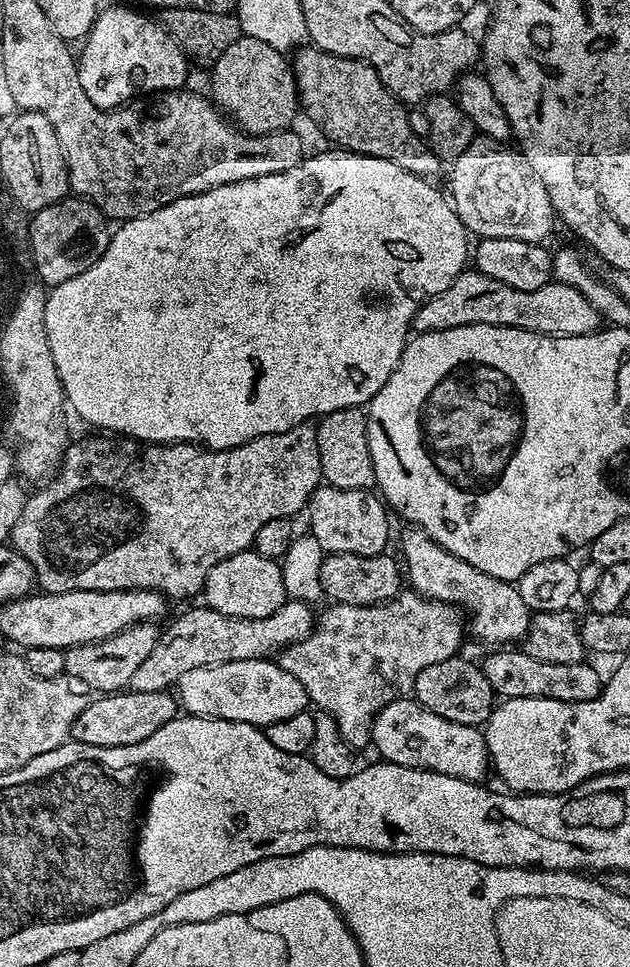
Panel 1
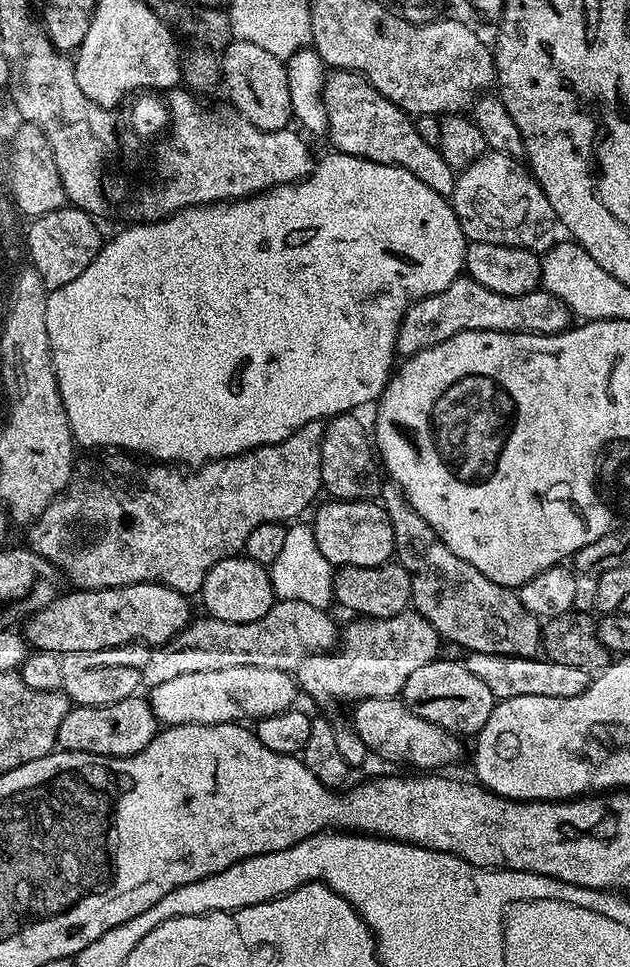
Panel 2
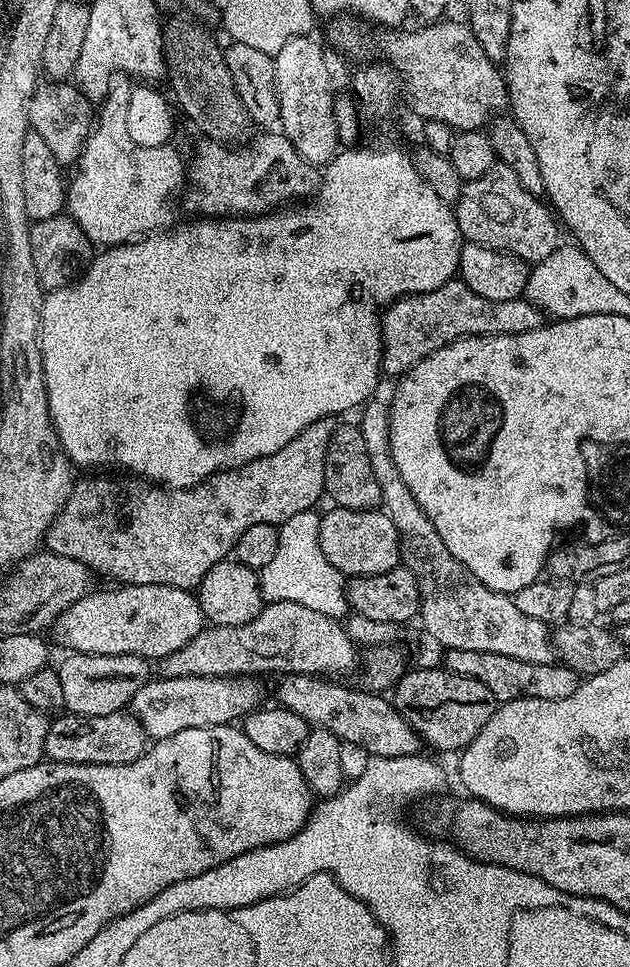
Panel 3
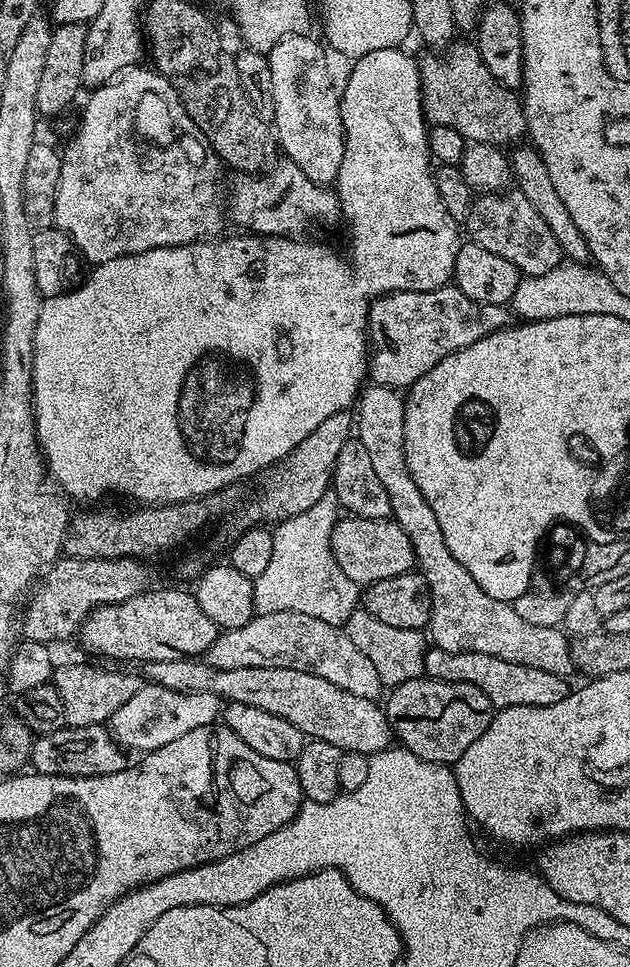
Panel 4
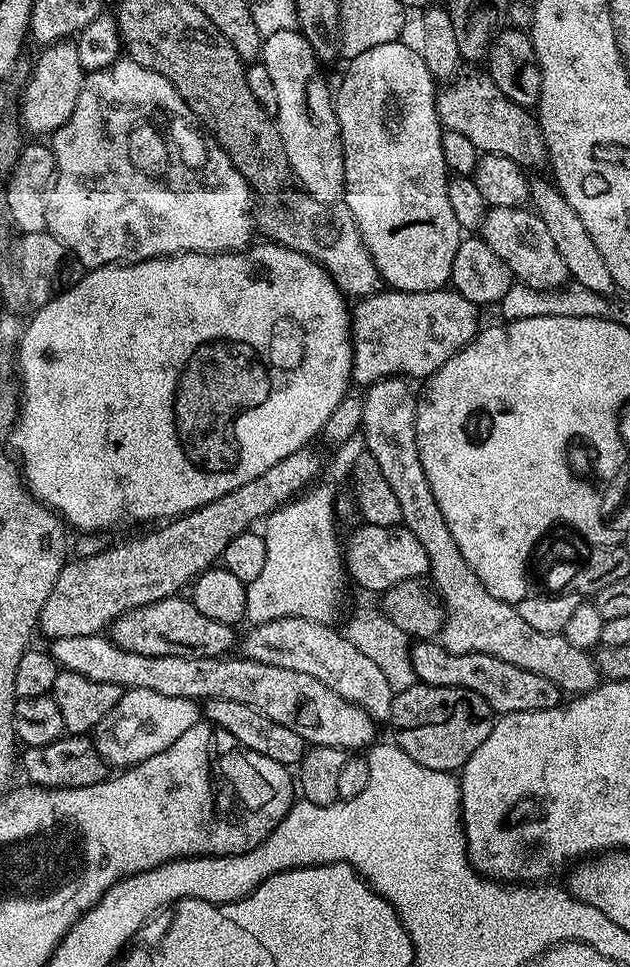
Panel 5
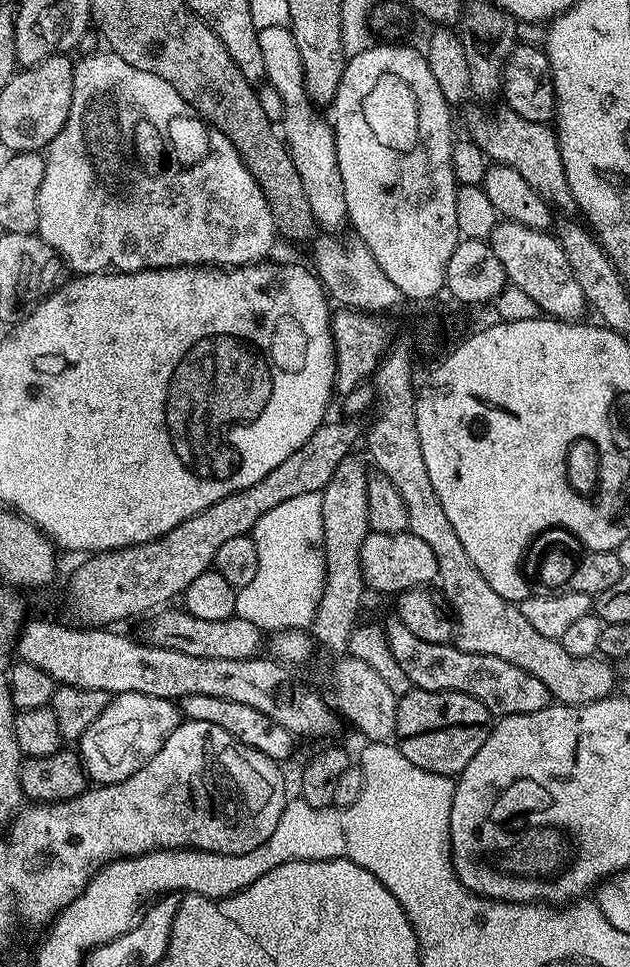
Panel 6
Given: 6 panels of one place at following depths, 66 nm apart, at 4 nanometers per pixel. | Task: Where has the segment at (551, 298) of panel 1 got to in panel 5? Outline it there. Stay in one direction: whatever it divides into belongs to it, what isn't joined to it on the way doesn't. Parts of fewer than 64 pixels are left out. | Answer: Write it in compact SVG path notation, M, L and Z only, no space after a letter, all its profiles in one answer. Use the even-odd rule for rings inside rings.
M448 286L429 292L381 290L372 296L357 299L350 312L351 383L367 386L377 384L387 376L411 378L413 381L430 378L442 365L450 362L450 358L454 354L461 352L475 338L482 327L480 312L481 309L474 302L470 302L470 298L462 298L460 292Z

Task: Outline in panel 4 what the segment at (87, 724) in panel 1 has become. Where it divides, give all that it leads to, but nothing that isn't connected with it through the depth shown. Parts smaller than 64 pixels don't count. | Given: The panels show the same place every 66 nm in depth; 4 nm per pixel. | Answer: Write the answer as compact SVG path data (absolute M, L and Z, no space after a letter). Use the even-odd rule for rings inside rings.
M105 725L74 726L59 728L53 732L39 733L32 742L30 768L33 772L51 776L101 776L118 774L129 767L125 749L117 744Z

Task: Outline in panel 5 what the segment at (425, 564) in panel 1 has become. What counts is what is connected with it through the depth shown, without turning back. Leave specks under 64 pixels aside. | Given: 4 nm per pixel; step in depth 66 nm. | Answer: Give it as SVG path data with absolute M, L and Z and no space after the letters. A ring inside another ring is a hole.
M387 376L377 384L367 385L365 392L368 393L363 393L362 396L364 405L362 406L362 422L360 426L362 429L362 437L364 436L363 447L372 455L374 462L378 462L378 470L382 470L382 478L386 478L386 486L390 486L390 490L394 490L394 498L398 498L398 503L402 510L403 527L408 528L410 534L414 534L414 538L418 538L418 542L422 542L422 550L426 550L430 580L436 591L440 594L440 601L444 604L444 626L440 629L438 643L446 650L450 650L450 654L470 654L471 652L490 654L490 658L502 658L502 662L510 662L510 666L518 666L522 670L530 670L530 674L542 674L542 678L550 678L550 682L554 682L554 686L558 686L561 693L564 694L583 694L592 691L602 680L600 669L597 668L593 657L589 655L587 651L579 649L577 646L570 645L561 633L534 630L534 626L529 626L529 624L520 617L516 607L502 602L498 598L494 598L494 594L490 594L490 590L486 590L486 586L482 586L478 574L474 574L474 570L470 570L466 558L462 558L462 550L458 550L458 542L454 542L454 534L450 534L450 526L446 526L446 518L442 518L442 510L438 510L438 502L434 499L434 490L430 490L430 482L426 482L426 470L422 470L422 458L418 454L418 442L416 441L416 405L418 403L418 392L417 389L414 390L411 386L413 387L407 379L399 376Z

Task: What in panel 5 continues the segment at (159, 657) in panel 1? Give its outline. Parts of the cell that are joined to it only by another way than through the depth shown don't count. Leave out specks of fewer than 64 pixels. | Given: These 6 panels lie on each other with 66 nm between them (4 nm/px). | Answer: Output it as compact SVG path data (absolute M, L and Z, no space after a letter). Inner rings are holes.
M278 618L274 622L252 624L245 636L243 633L238 652L246 660L298 670L298 674L310 674L310 678L318 678L330 686L334 694L346 698L346 702L366 710L366 714L370 714L373 720L387 721L394 693L381 668L372 659L366 658L343 631L335 632L332 626L328 622L319 624L306 618Z

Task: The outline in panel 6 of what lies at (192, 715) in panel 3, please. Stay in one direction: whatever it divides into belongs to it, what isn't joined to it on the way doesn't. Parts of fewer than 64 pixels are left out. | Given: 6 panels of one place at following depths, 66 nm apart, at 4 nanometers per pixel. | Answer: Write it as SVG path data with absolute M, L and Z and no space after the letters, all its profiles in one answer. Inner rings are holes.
M115 693L109 699L106 710L94 718L86 734L82 734L78 741L84 775L96 786L117 784L130 778L130 774L142 770L142 766L146 766L146 762L162 750L166 738L170 738L181 722L182 713L171 700L154 698L150 694Z

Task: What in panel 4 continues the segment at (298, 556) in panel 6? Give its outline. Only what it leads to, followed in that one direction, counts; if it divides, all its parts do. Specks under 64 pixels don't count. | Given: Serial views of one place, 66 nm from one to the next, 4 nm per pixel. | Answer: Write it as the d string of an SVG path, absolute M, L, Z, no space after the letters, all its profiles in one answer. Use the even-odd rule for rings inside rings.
M330 490L322 498L318 498L318 502L310 506L310 510L302 510L302 514L294 514L294 518L286 518L275 525L272 532L274 551L270 563L254 580L254 606L257 613L278 614L278 610L298 610L298 614L311 614L313 618L322 618L322 622L343 626L357 610L362 600L361 585L346 578L342 566L334 562L334 550L330 546L332 531L341 512L335 492Z

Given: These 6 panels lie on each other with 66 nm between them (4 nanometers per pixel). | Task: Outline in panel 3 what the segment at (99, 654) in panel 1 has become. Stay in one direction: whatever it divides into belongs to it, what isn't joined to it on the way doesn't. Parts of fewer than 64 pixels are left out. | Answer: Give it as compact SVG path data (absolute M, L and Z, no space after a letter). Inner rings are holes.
M73 652L65 657L58 664L58 671L62 678L64 708L73 716L101 716L123 712L131 705L134 694L138 694L138 690L142 690L142 686L150 679L149 661L142 656L95 656Z

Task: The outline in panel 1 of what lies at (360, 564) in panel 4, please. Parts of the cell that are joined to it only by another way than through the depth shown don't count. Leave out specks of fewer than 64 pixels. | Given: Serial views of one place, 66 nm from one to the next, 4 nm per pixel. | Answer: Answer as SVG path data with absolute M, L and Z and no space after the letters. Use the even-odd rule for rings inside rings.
M321 483L308 499L306 517L307 531L322 546L326 554L358 554L359 556L378 556L385 551L388 544L389 509L375 491L342 490L333 484Z

